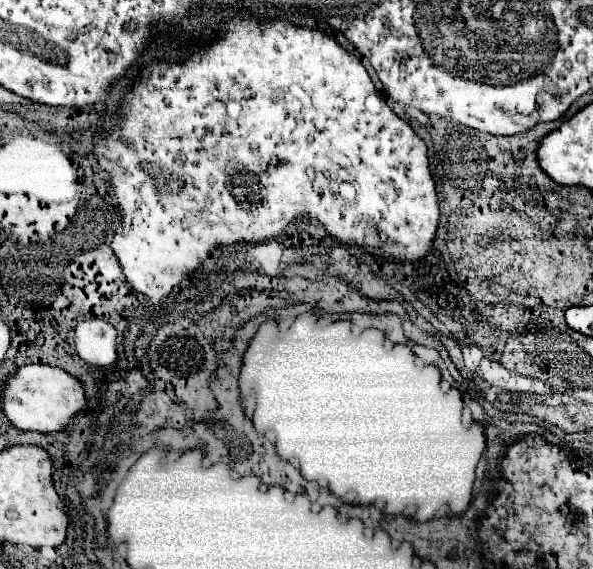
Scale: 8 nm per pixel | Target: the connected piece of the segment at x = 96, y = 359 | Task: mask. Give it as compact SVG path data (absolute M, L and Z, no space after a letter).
M111 324L81 326L75 334L77 354L93 366L113 366L117 362L117 330Z

